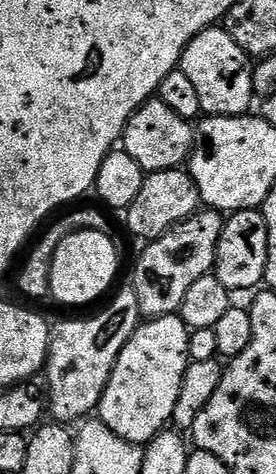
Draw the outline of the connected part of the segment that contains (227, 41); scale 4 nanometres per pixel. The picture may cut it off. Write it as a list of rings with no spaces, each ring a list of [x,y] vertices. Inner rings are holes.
[[[223,26],[207,27],[190,45],[186,47],[180,58],[178,68],[186,73],[186,78],[196,87],[198,97],[202,101],[202,112],[205,116],[228,117],[231,115],[247,115],[253,110],[252,99],[257,98],[252,76],[253,60],[230,37]]]

